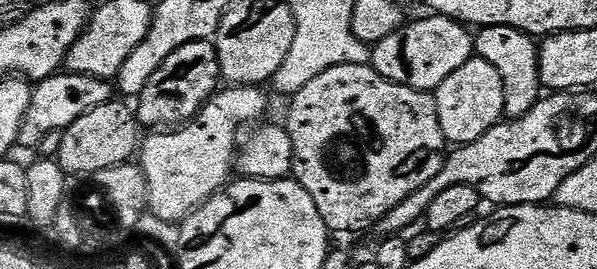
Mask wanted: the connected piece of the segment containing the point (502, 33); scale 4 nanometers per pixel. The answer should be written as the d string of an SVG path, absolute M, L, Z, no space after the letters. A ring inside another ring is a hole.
M487 25L477 30L474 37L474 51L483 57L500 75L500 83L504 83L504 114L513 119L523 117L543 96L544 86L538 70L539 42L533 36L516 27L507 25Z

